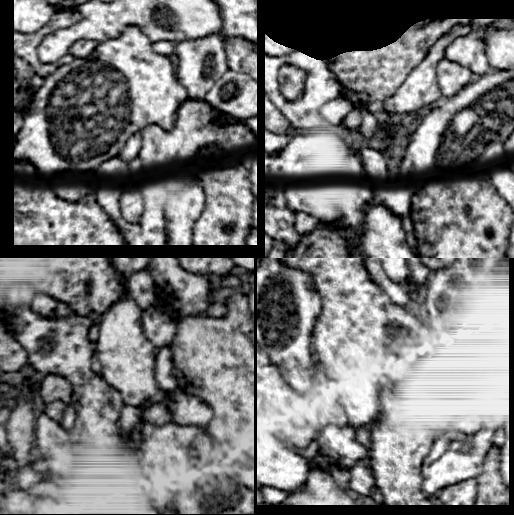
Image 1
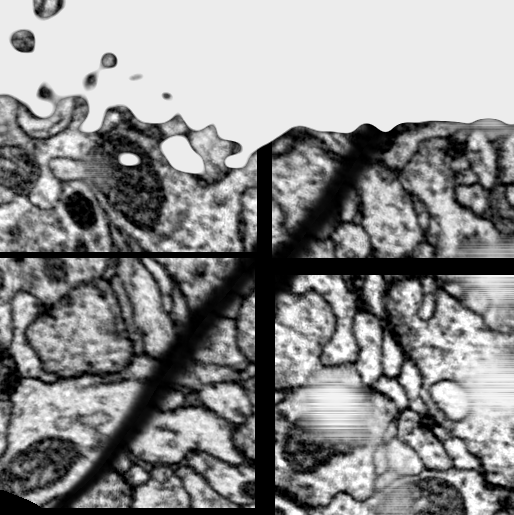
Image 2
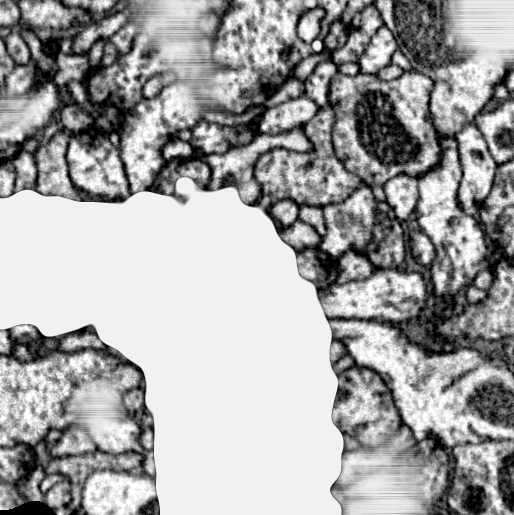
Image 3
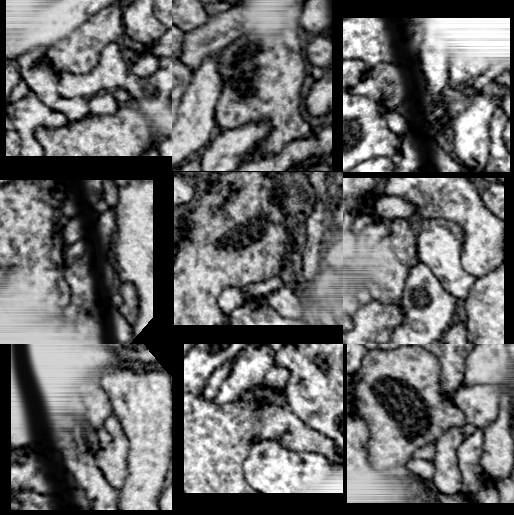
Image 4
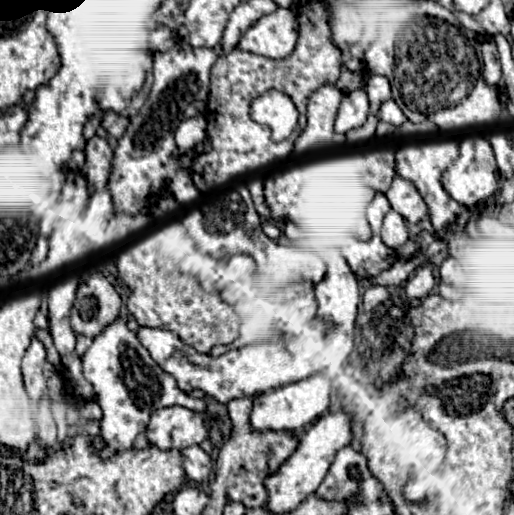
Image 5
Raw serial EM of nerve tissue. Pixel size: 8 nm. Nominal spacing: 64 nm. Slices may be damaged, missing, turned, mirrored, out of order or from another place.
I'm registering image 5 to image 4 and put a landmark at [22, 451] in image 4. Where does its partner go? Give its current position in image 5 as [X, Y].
[198, 400]

